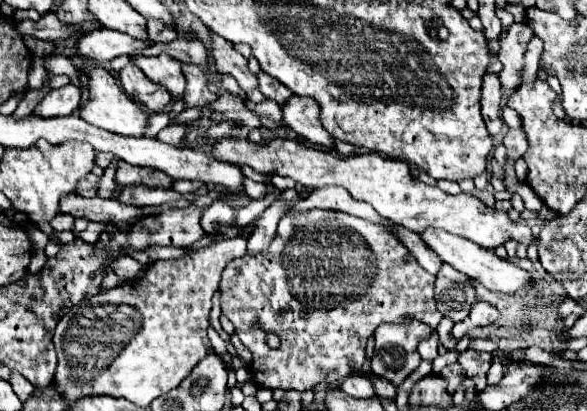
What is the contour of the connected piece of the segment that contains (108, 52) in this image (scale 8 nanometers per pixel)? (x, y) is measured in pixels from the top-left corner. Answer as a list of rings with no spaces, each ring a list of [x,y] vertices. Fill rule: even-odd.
[[[93,30],[79,38],[79,56],[87,58],[95,64],[111,62],[115,56],[131,56],[137,50],[153,46],[153,40],[137,42],[135,38],[129,38],[129,34],[121,34],[115,30]]]

